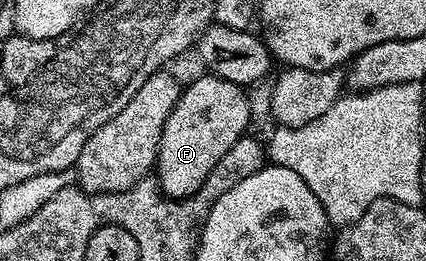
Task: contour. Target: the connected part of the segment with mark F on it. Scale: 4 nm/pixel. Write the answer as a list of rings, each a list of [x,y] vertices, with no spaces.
[[[203,74],[200,80],[193,81],[188,88],[186,85],[180,91],[177,106],[173,106],[173,114],[169,114],[161,134],[157,179],[163,195],[173,200],[184,200],[186,196],[192,196],[207,181],[213,166],[217,166],[217,162],[229,154],[229,146],[236,144],[250,129],[247,127],[251,124],[251,104],[243,92],[246,91],[240,85],[225,82],[219,76],[210,74]]]

